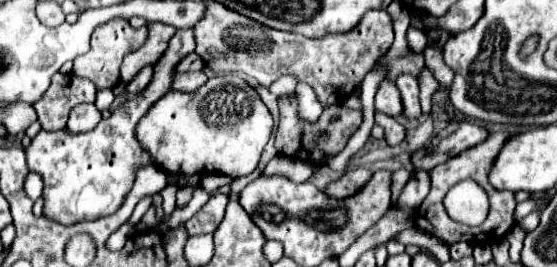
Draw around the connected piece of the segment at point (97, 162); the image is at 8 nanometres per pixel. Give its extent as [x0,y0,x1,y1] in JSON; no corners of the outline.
[24,28,196,224]

